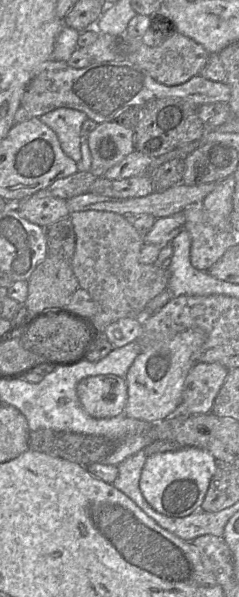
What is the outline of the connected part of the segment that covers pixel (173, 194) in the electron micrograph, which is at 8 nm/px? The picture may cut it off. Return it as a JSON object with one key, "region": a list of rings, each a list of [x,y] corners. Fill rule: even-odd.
{"region":[[[182,182],[163,192],[153,192],[144,197],[129,199],[116,199],[87,192],[85,194],[67,199],[66,203],[71,213],[86,210],[96,210],[114,212],[126,217],[134,217],[141,214],[150,214],[157,219],[183,211],[183,209],[188,205],[202,203],[202,201],[214,190],[216,184],[217,183],[207,183],[196,186],[189,186],[185,185]]]}

